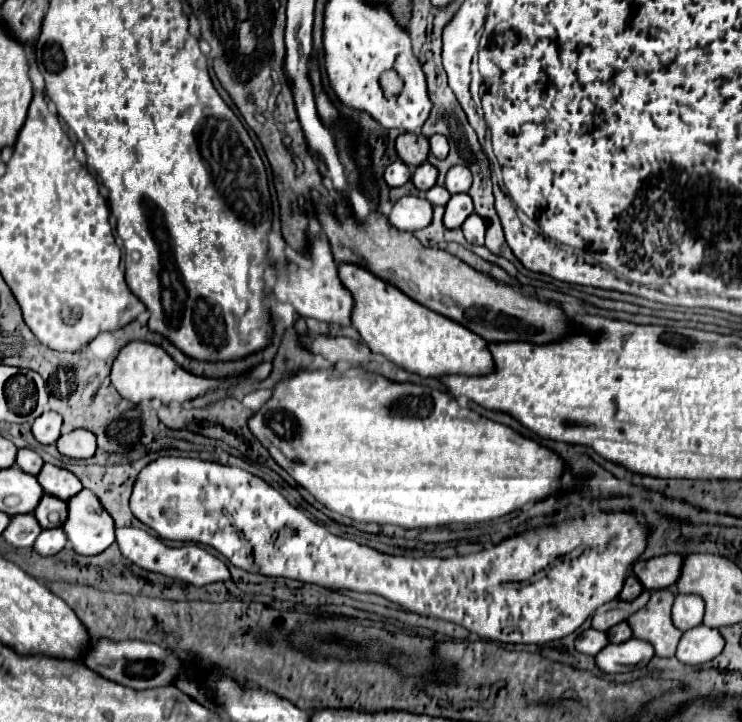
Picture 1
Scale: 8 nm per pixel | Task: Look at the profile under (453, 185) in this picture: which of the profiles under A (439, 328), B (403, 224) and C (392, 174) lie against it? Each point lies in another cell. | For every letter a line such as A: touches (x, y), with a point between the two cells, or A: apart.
A: apart
B: apart
C: apart

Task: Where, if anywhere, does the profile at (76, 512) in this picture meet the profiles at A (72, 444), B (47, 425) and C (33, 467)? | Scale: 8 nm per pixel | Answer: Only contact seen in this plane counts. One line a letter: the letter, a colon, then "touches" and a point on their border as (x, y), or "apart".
A: apart
B: apart
C: apart

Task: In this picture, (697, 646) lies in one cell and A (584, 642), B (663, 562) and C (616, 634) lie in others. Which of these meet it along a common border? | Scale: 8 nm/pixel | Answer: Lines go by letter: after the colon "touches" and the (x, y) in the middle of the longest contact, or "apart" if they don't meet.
A: apart
B: apart
C: apart

